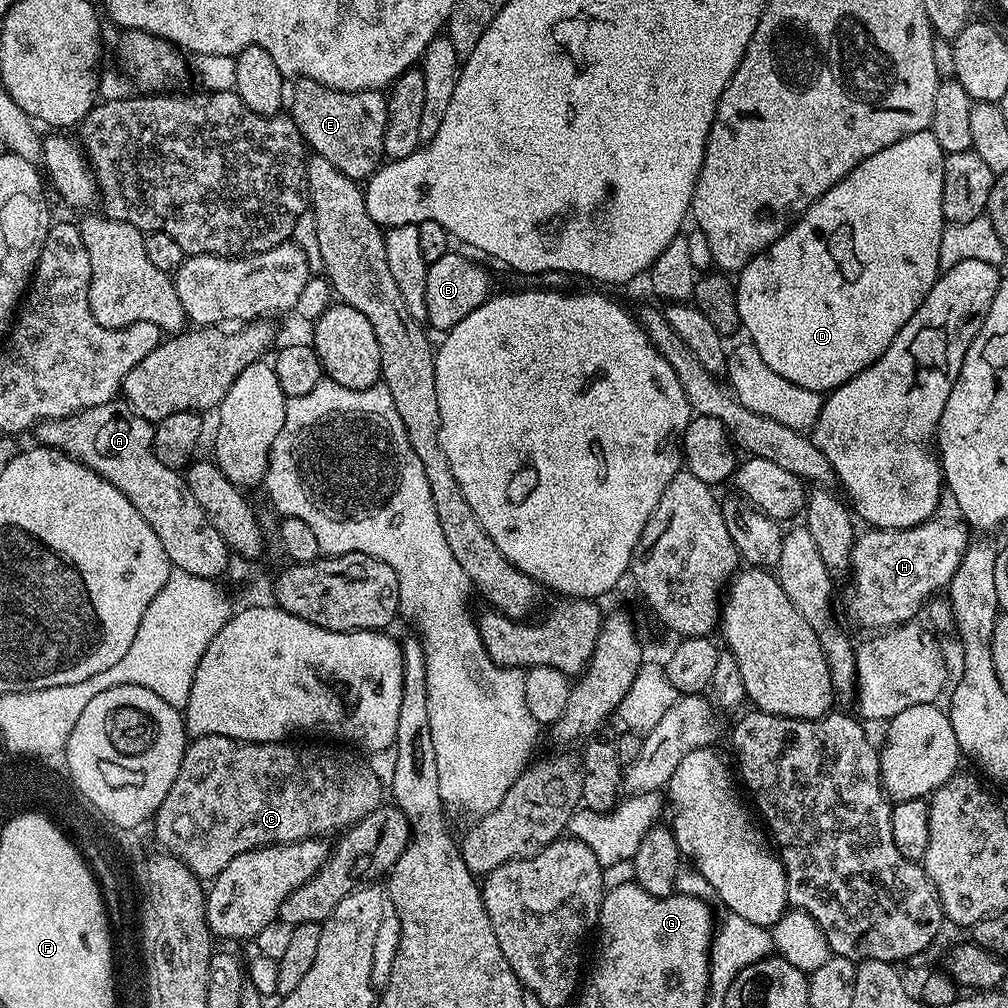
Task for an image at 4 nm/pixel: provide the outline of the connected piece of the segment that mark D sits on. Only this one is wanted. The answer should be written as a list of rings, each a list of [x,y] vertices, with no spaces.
[[[929,130],[910,134],[894,146],[886,146],[886,150],[878,150],[878,154],[870,154],[846,178],[842,178],[822,198],[818,198],[804,211],[800,219],[794,221],[792,227],[775,240],[762,254],[758,254],[746,267],[741,268],[735,281],[736,297],[738,298],[738,314],[743,331],[748,331],[747,339],[756,347],[758,354],[762,354],[762,362],[774,370],[774,374],[782,374],[786,382],[794,382],[794,386],[802,386],[806,390],[814,390],[827,394],[832,389],[842,386],[848,380],[853,380],[862,370],[879,360],[880,356],[894,342],[894,338],[914,318],[918,306],[930,294],[936,277],[940,275],[940,247],[946,221],[942,214],[942,170],[944,169],[945,153],[942,146],[938,146],[938,138]]]

